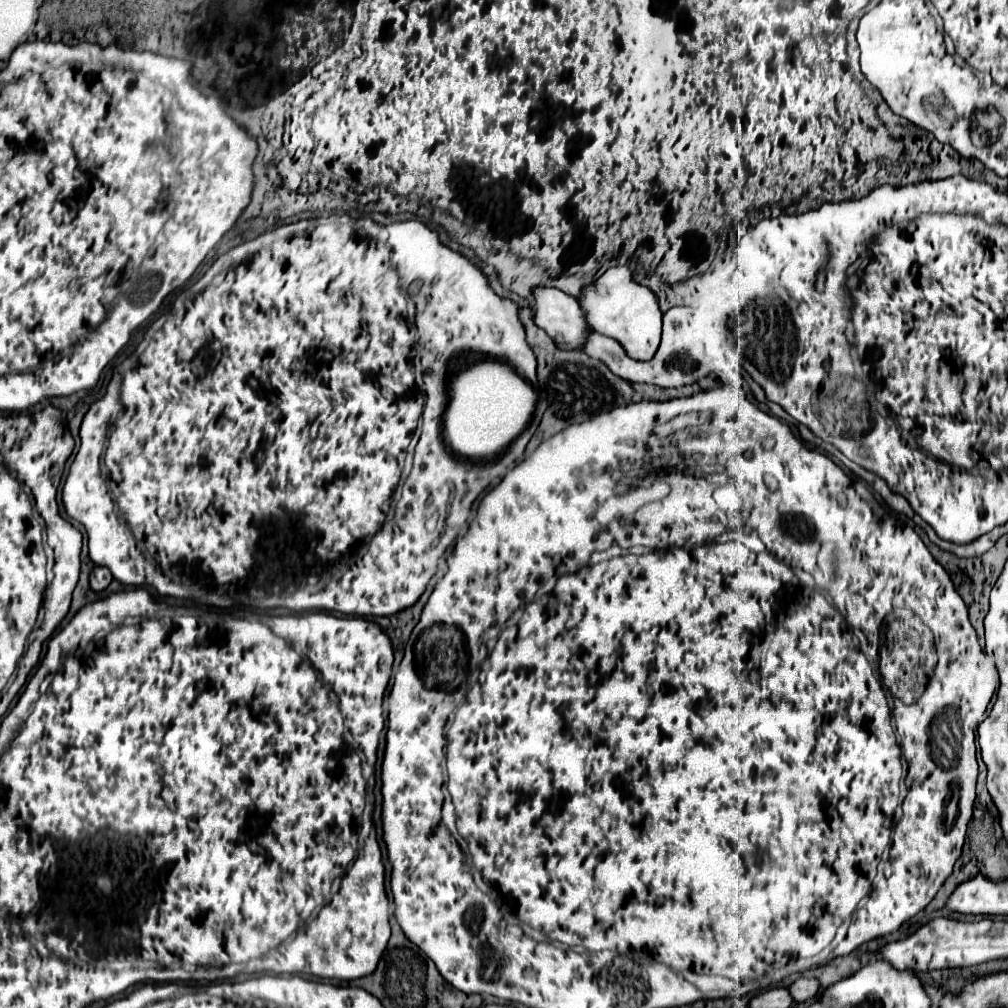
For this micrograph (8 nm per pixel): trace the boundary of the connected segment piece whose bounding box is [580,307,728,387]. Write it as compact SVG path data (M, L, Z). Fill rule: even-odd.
M674 307L664 313L662 343L650 361L636 361L628 357L628 353L622 349L622 345L616 339L600 335L596 331L590 331L586 335L580 351L586 353L588 357L594 357L606 363L606 367L610 367L614 375L630 383L650 383L658 387L682 387L682 385L698 383L702 377L710 373L716 373L726 383L728 361L722 351L722 335L724 335L724 325L716 325L710 315L702 313L702 309Z

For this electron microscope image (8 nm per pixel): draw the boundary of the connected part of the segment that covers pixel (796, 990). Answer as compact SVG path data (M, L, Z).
M800 977L788 987L788 993L794 1001L806 1001L806 999L814 997L816 991L818 991L818 981L808 979L808 977Z

